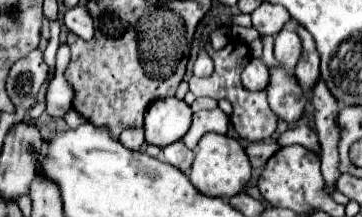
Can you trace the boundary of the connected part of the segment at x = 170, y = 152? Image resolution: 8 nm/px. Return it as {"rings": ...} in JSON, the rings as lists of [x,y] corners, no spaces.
{"rings":[[[181,140],[179,142],[173,142],[173,144],[169,144],[169,146],[163,148],[163,160],[169,162],[171,166],[183,170],[183,172],[191,168],[193,158],[195,158],[195,154]]]}

